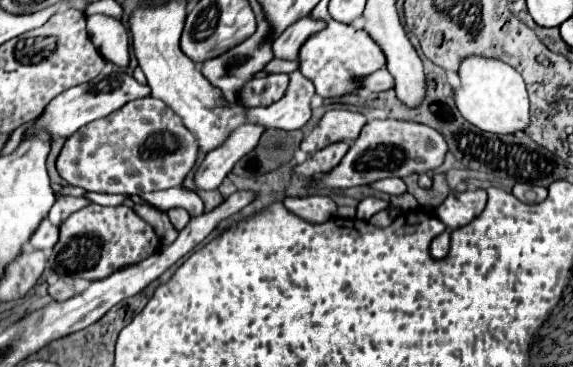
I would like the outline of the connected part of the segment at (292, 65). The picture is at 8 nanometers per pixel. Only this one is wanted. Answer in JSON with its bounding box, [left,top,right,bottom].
[265,60,297,74]

